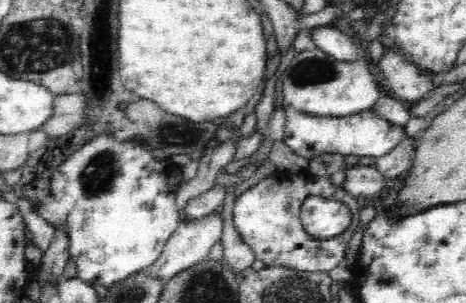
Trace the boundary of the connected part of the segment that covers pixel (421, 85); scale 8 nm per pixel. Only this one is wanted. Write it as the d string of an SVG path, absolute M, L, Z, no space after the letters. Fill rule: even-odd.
M387 50L378 61L381 72L384 74L384 83L389 85L393 99L404 102L408 106L419 104L429 97L435 89L433 81L413 65L405 64L399 56Z

